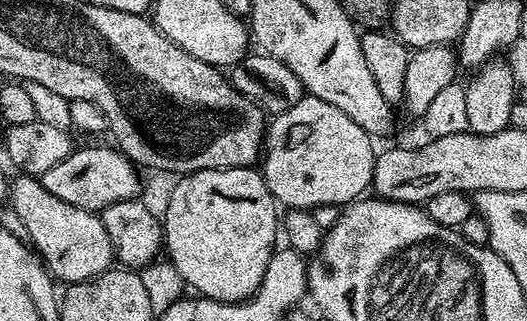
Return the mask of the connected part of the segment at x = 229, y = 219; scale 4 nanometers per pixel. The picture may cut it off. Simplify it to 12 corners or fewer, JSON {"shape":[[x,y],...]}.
{"shape":[[255,166],[185,174],[164,247],[197,296],[262,285],[278,204]]}

